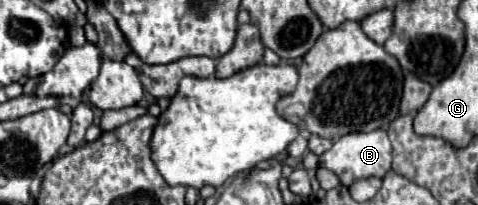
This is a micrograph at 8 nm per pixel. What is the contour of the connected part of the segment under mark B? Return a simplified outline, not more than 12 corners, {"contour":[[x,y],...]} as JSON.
{"contour":[[385,130],[351,132],[319,156],[341,184],[391,170]]}

